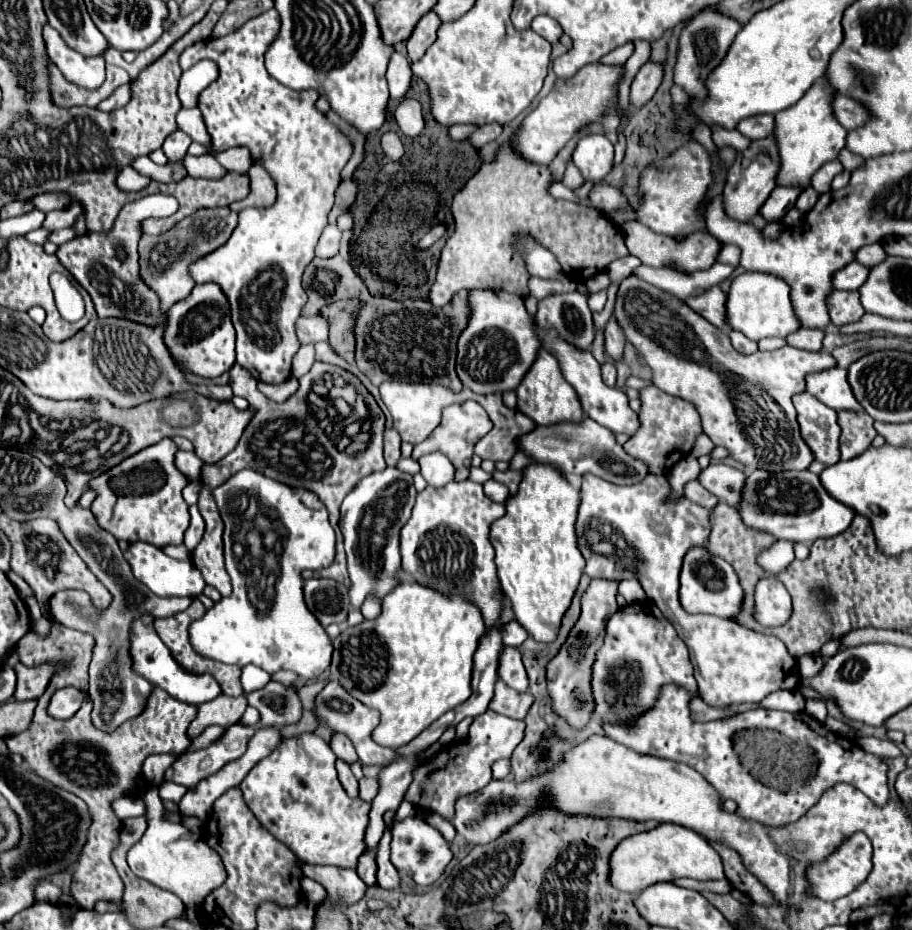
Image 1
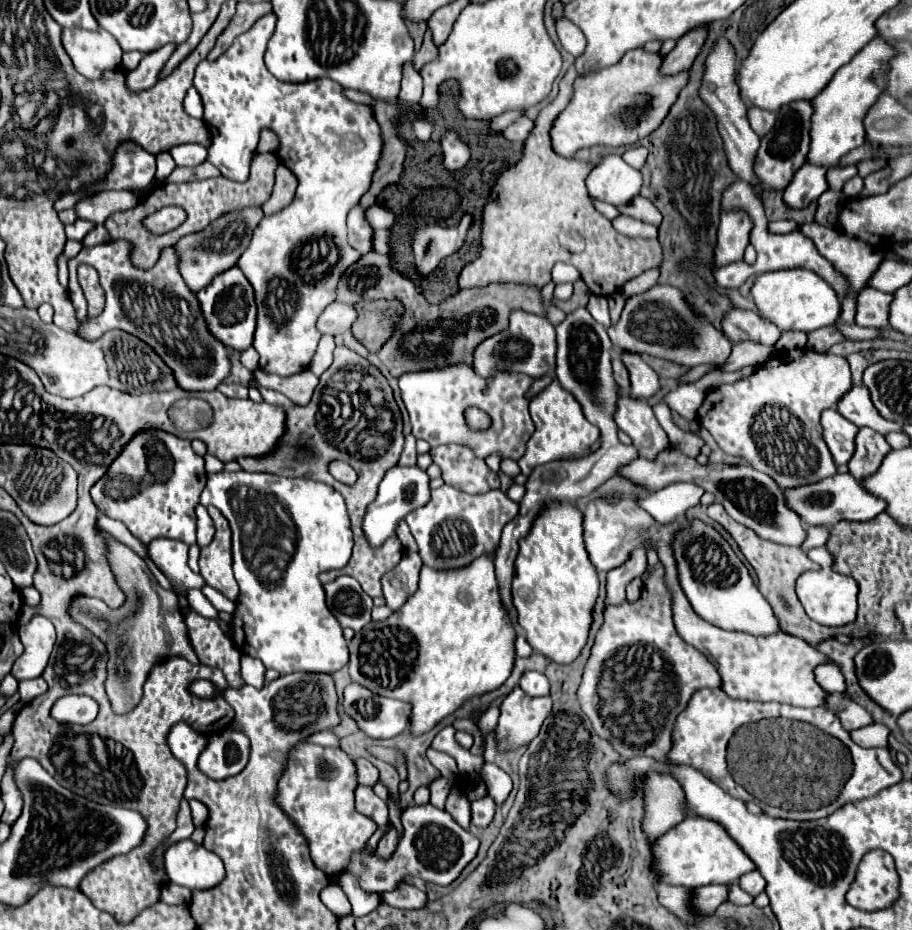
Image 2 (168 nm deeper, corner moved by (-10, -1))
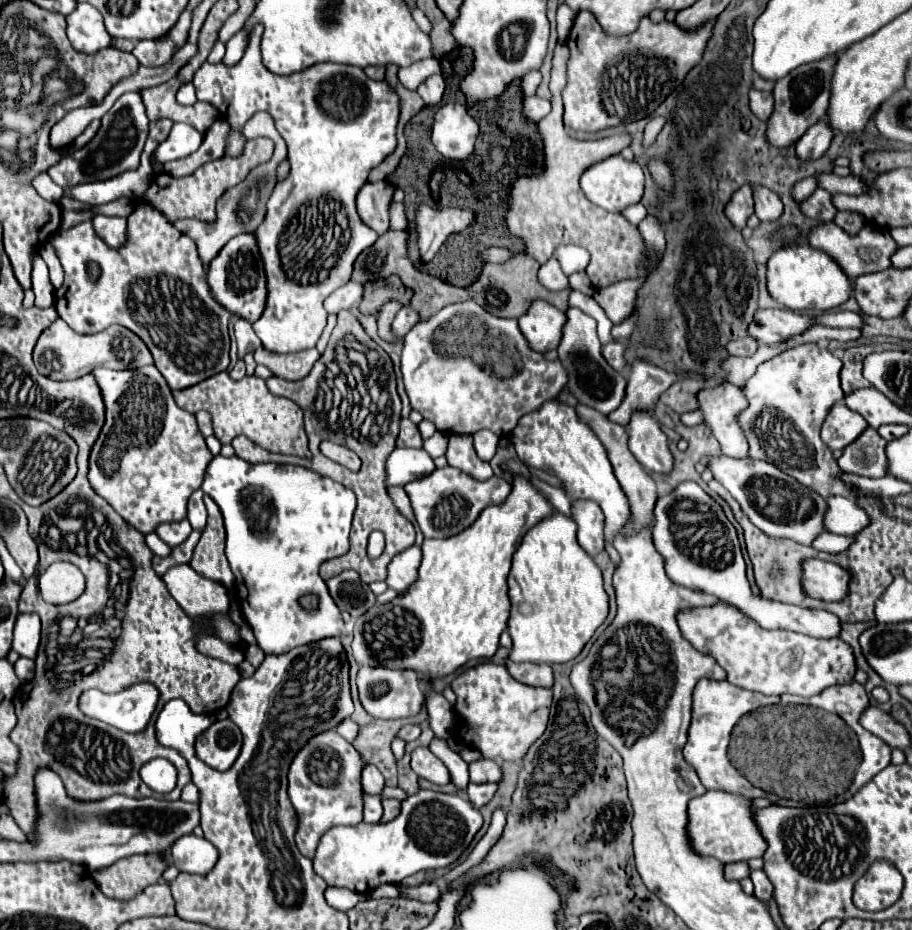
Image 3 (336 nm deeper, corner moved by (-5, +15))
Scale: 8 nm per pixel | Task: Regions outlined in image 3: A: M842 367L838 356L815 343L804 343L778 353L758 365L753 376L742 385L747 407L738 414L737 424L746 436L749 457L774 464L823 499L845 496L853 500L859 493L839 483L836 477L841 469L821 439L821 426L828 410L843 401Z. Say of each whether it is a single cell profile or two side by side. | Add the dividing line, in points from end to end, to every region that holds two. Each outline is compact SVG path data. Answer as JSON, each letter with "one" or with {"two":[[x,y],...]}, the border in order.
{"A":"one"}

